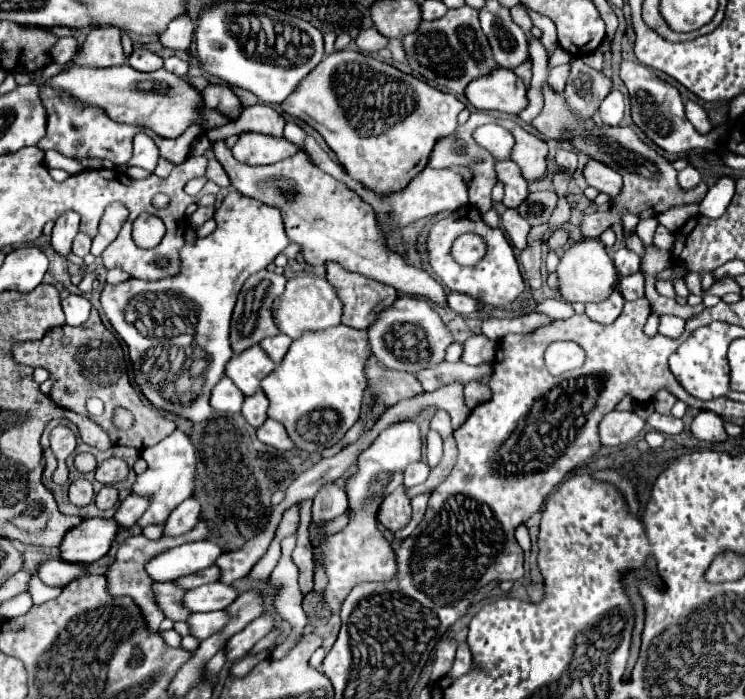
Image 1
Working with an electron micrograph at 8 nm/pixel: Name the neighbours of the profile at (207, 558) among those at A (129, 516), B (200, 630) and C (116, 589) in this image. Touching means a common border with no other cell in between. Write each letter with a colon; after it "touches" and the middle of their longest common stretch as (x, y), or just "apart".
A: apart
B: apart
C: touches (164, 550)

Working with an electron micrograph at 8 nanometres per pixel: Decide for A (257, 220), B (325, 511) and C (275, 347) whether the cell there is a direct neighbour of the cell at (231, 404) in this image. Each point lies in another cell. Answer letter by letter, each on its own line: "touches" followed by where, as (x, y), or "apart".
A: touches (211, 392)
B: apart
C: apart

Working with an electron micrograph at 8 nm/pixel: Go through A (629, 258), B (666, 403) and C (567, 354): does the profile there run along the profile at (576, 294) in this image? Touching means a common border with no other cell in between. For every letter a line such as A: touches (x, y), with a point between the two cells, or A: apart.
A: touches (614, 265)
B: apart
C: apart

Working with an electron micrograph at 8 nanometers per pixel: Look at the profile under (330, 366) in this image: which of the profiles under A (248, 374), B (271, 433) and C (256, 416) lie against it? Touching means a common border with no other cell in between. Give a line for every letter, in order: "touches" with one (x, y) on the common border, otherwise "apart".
A: touches (267, 375)
B: touches (284, 429)
C: touches (268, 402)

